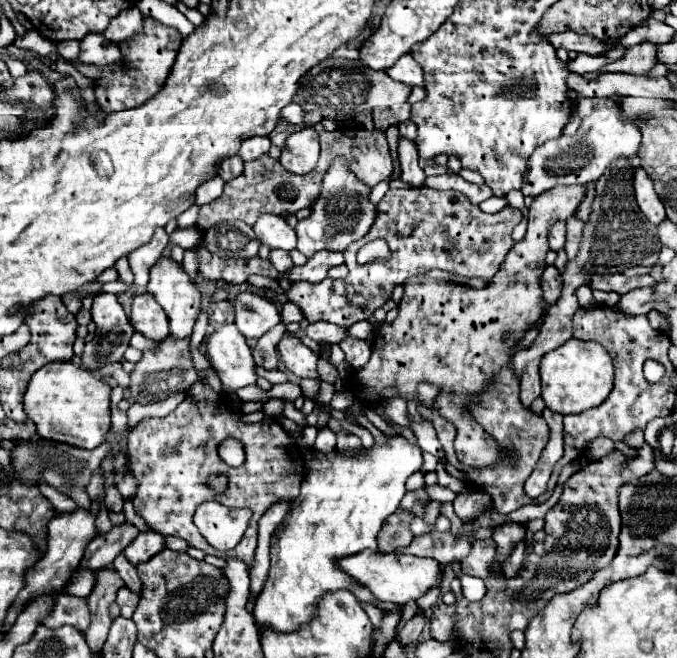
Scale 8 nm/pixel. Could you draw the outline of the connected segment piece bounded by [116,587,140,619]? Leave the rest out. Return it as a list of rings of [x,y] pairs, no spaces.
[[[124,587],[118,591],[118,599],[116,599],[116,603],[120,605],[120,615],[122,617],[132,617],[132,613],[134,613],[134,609],[138,607],[138,601],[140,601],[140,597],[136,597],[134,593],[130,593],[130,591],[126,591]]]

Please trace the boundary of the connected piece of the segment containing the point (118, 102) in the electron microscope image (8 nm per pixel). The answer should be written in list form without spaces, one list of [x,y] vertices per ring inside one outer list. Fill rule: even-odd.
[[[144,17],[144,29],[142,33],[126,39],[120,43],[122,59],[106,65],[106,67],[82,67],[82,73],[90,79],[94,79],[96,89],[96,103],[100,111],[114,113],[122,109],[132,109],[148,101],[154,93],[162,89],[162,83],[166,81],[172,63],[178,55],[178,49],[182,45],[182,35],[178,29],[162,25],[160,21],[152,17]]]

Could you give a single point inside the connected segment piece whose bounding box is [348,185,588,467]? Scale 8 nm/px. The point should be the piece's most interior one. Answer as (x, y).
(456, 337)

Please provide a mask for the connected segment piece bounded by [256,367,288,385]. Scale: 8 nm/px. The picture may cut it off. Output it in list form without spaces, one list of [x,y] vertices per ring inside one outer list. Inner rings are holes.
[[[256,367],[256,375],[268,379],[272,385],[274,385],[274,383],[286,383],[286,381],[288,381],[288,379],[286,379],[286,373],[280,371],[280,369],[268,371],[268,369],[264,369],[264,367]]]

